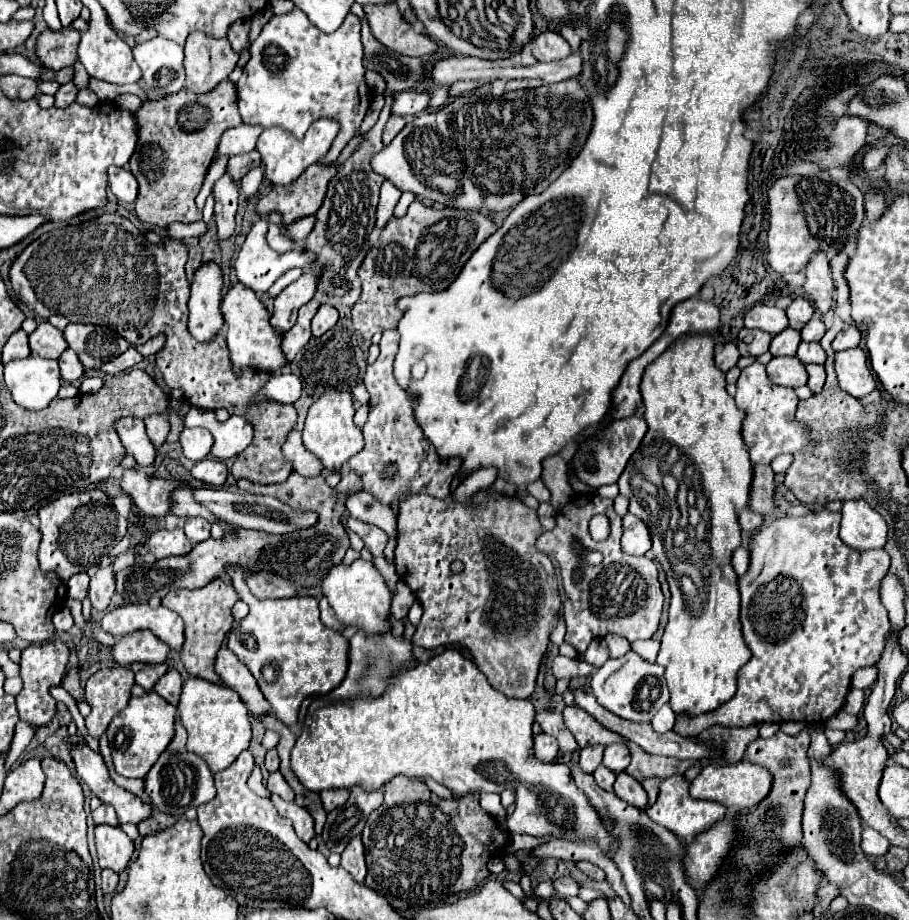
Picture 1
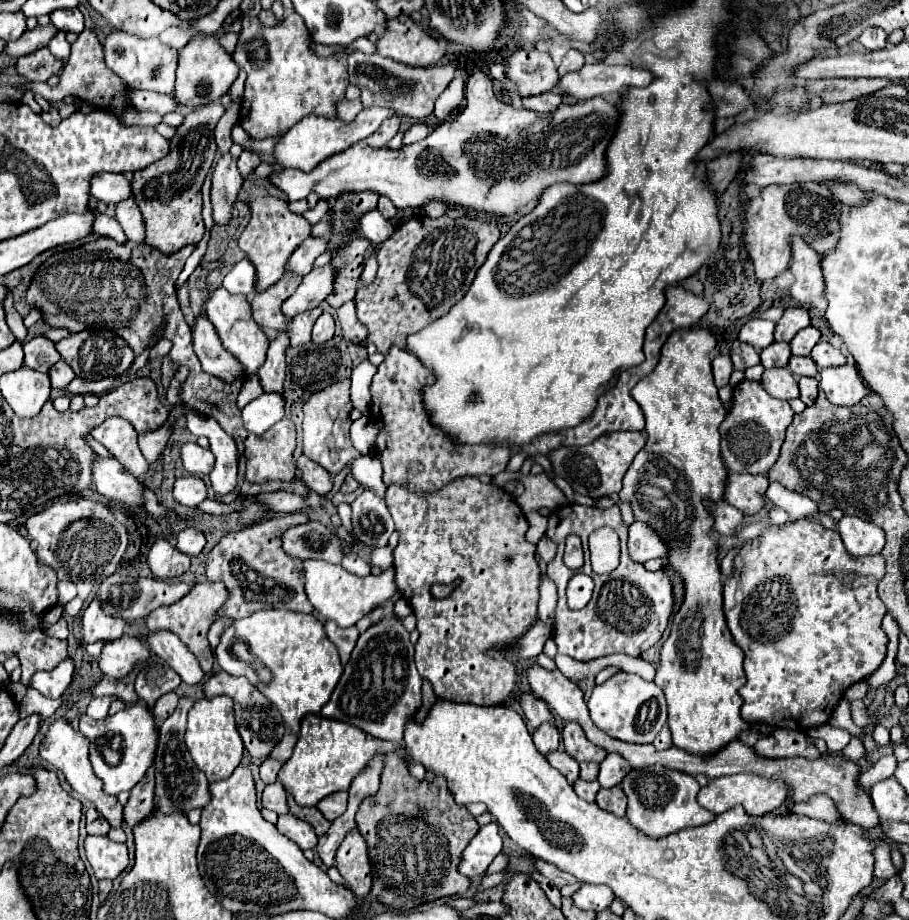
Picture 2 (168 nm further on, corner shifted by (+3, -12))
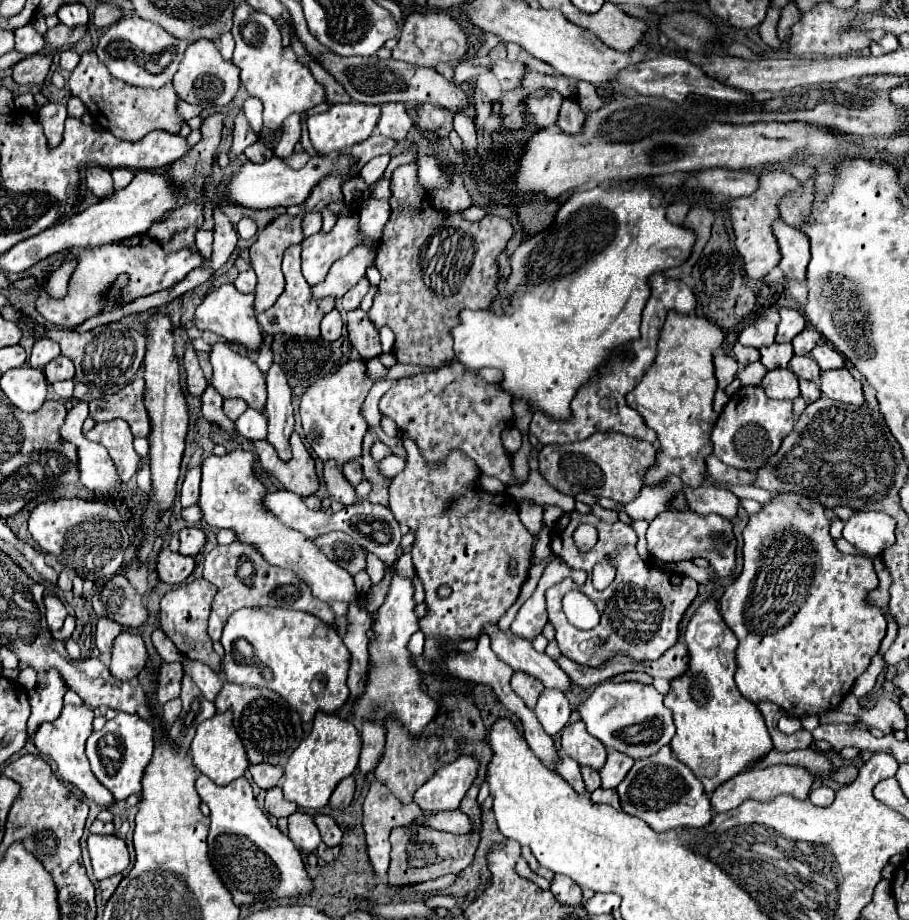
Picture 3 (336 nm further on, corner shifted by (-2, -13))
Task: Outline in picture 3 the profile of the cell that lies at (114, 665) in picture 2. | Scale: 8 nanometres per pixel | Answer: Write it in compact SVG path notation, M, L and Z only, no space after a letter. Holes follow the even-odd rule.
M123 631L113 643L113 659L111 659L111 673L125 681L133 679L141 673L147 665L147 649L139 635Z

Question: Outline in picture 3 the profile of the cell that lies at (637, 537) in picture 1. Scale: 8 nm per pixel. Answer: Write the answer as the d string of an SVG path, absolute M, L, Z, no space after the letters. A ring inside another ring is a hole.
M665 511L657 515L647 529L647 551L661 561L679 563L695 557L709 561L717 577L725 579L735 571L735 535L729 519L721 515L699 515L693 511Z

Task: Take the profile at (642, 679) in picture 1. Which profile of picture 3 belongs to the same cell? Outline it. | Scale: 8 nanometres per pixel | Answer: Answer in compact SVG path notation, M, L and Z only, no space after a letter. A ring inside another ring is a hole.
M605 681L597 685L595 691L575 707L575 711L585 721L589 735L595 735L607 749L625 753L635 761L655 755L655 751L669 745L671 737L675 735L671 711L667 711L667 707L663 705L663 695L657 693L653 685ZM635 725L643 725L643 729L635 735L629 735L627 731L631 731L631 727Z

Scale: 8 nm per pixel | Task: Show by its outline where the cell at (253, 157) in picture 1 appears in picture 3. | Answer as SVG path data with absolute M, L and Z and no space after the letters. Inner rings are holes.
M257 141L257 143L253 143L251 147L245 149L245 157L253 163L263 163L263 159L271 159L271 155L273 155L273 151L261 141Z

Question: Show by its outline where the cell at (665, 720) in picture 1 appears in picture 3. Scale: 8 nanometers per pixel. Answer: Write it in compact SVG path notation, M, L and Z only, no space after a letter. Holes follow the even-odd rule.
M663 747L663 751L659 751L657 755L651 755L647 759L635 761L635 765L627 773L627 777L619 783L617 793L619 793L619 799L621 799L623 811L627 815L635 815L635 817L643 819L657 833L659 831L667 831L667 829L675 829L675 827L705 827L711 821L711 817L713 817L711 815L709 795L703 791L703 785L691 775L691 769L683 767L683 763L679 763L671 755L671 747Z

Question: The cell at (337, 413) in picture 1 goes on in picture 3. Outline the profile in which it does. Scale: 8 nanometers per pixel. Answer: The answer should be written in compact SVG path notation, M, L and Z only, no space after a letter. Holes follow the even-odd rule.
M355 359L339 365L339 369L331 373L321 375L305 389L301 399L301 421L305 437L319 459L333 459L339 465L345 465L347 461L361 457L361 443L367 431L367 421L361 415L361 407L373 385L375 379L367 375L367 363L363 359Z

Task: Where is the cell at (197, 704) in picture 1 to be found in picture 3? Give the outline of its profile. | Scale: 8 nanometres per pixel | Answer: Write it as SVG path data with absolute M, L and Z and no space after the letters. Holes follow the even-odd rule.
M217 713L215 717L199 723L197 733L191 741L191 757L193 757L193 765L207 775L209 779L213 779L217 785L229 785L231 781L239 779L247 767L247 755L245 755L245 747L233 727L233 715L227 713Z

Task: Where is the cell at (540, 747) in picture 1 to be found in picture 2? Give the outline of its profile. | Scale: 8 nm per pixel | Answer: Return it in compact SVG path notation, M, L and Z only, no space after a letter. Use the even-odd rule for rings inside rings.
M540 726L536 732L534 732L534 744L538 748L540 754L550 754L554 750L558 750L558 740L560 740L560 732L556 726Z

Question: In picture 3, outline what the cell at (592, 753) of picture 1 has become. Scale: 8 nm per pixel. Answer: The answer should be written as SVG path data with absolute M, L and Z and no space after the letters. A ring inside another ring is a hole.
M581 767L581 773L583 773L583 783L585 783L585 789L591 793L595 791L599 785L601 785L601 779L599 779L599 773L591 767Z

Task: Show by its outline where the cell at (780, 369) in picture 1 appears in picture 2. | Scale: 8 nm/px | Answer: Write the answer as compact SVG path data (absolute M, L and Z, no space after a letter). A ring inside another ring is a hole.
M788 368L766 370L762 374L762 386L770 396L774 396L778 400L798 398L798 380Z

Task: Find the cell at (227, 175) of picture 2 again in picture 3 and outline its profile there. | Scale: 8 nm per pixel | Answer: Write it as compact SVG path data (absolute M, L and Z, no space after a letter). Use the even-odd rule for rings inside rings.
M243 109L239 111L239 115L235 117L235 129L233 129L233 151L235 153L243 153L245 147L249 147L251 143L255 143L255 131L251 129L251 125L245 119Z

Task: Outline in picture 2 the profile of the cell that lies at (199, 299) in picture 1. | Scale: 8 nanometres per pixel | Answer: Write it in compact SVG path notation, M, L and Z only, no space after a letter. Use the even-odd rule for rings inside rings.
M204 312L194 320L192 344L204 372L218 376L226 382L232 382L234 378L244 374L242 366L238 366L238 360L234 360L234 356L230 356L230 352L224 350L214 330L214 324L206 318Z

